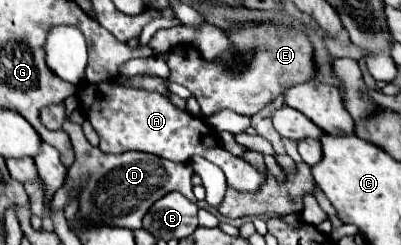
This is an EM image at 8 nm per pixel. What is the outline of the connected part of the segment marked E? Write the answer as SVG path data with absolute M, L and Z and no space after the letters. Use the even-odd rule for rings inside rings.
M272 23L222 31L230 39L232 47L214 61L206 61L190 43L178 43L166 53L166 63L170 67L168 79L192 91L204 117L210 117L220 109L232 109L240 115L254 115L290 83L308 81L316 75L314 47L306 31Z

